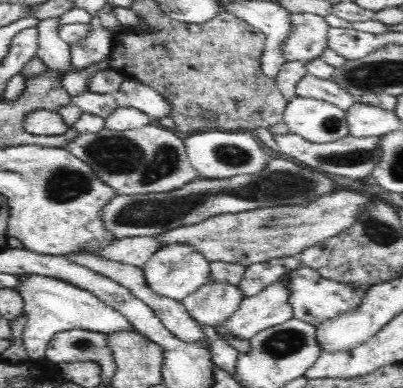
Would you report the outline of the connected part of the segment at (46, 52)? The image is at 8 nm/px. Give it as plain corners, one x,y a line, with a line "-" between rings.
59,17
40,21
36,30
39,31
39,44
37,57
42,59
47,70
71,70
78,72
80,69
72,69
70,45
64,42
59,35

